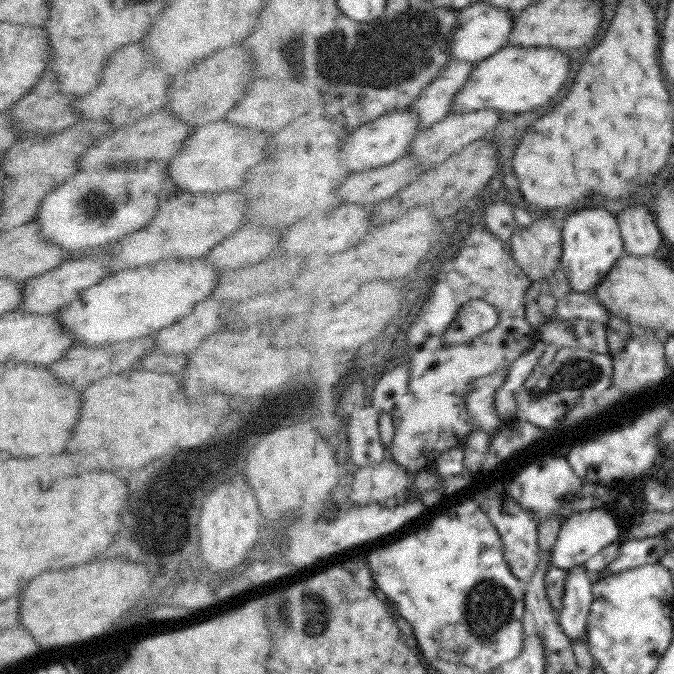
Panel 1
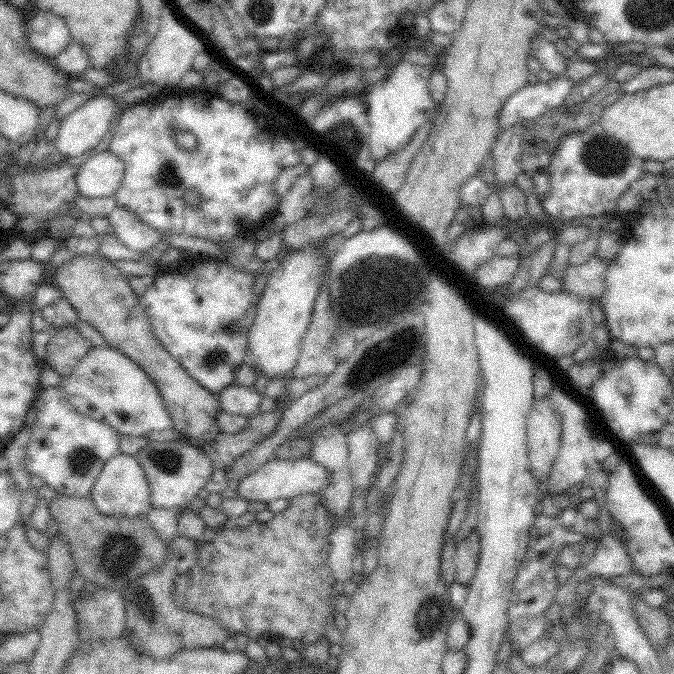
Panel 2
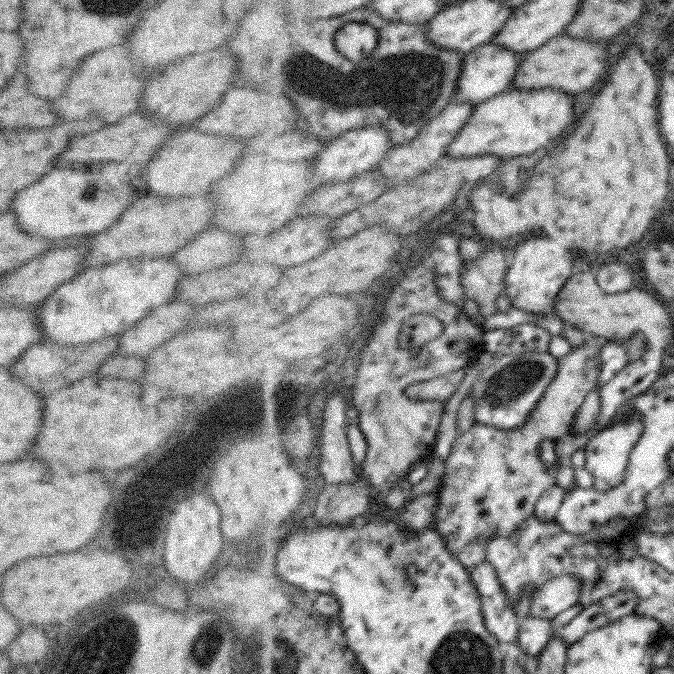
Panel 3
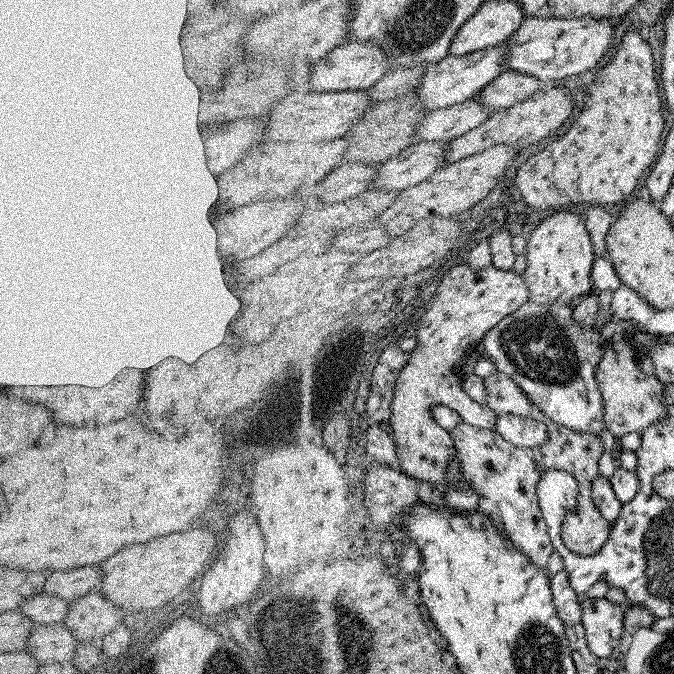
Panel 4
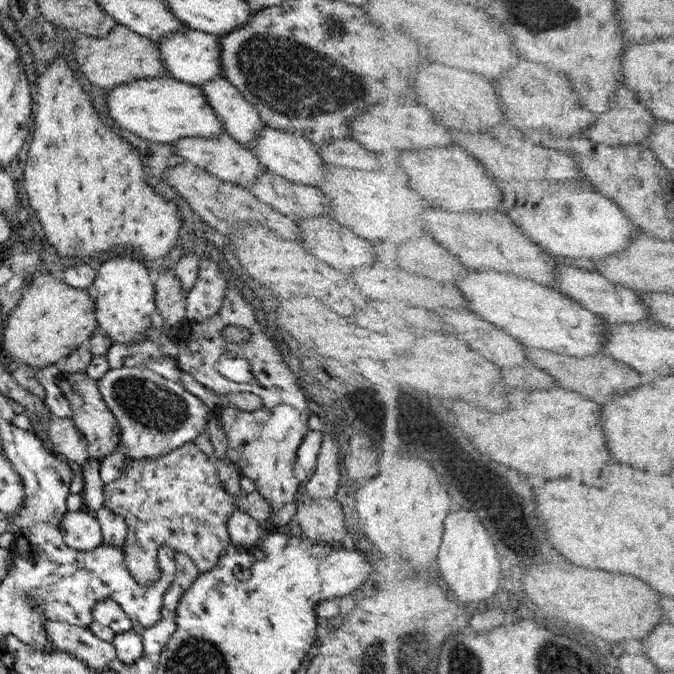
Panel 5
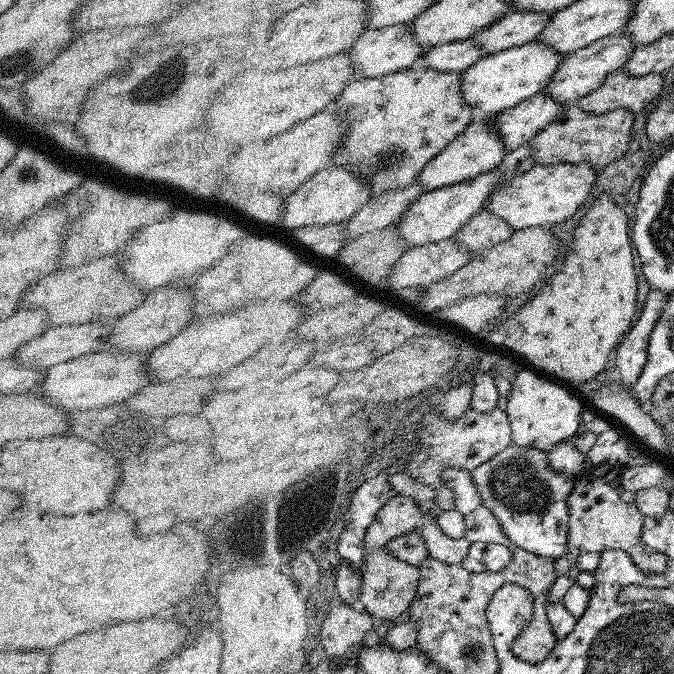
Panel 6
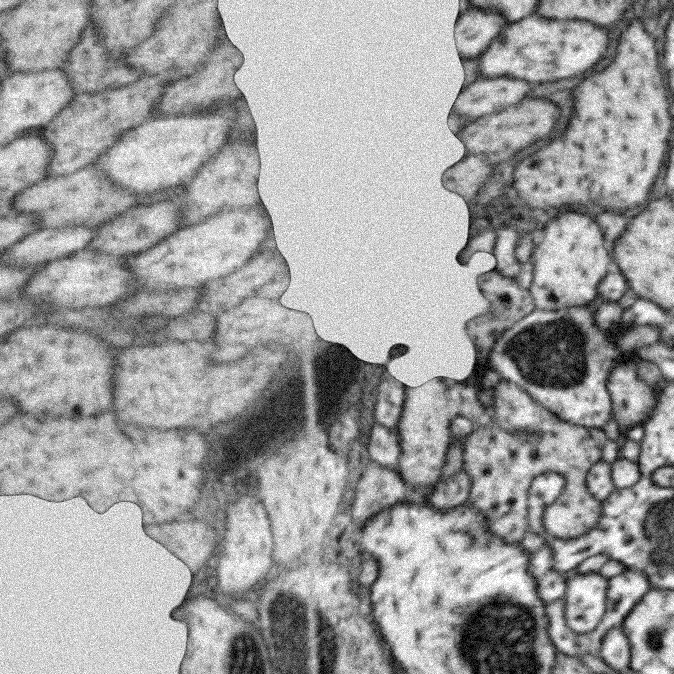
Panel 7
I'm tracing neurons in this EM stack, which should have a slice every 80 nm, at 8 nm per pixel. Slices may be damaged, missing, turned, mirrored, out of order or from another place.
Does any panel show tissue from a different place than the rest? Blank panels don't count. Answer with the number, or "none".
2

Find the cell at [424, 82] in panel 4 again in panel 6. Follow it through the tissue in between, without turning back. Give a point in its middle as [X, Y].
[437, 215]

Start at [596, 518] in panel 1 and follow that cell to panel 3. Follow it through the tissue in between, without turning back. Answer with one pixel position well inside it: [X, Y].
[554, 596]

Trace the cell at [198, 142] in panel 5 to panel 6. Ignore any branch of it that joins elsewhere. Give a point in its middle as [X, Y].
[485, 230]

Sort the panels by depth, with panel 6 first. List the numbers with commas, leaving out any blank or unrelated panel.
6, 4, 7, 5, 3, 1

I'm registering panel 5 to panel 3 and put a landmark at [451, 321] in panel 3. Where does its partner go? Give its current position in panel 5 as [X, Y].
[205, 330]

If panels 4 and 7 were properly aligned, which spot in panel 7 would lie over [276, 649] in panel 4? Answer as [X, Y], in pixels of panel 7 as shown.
[281, 648]

